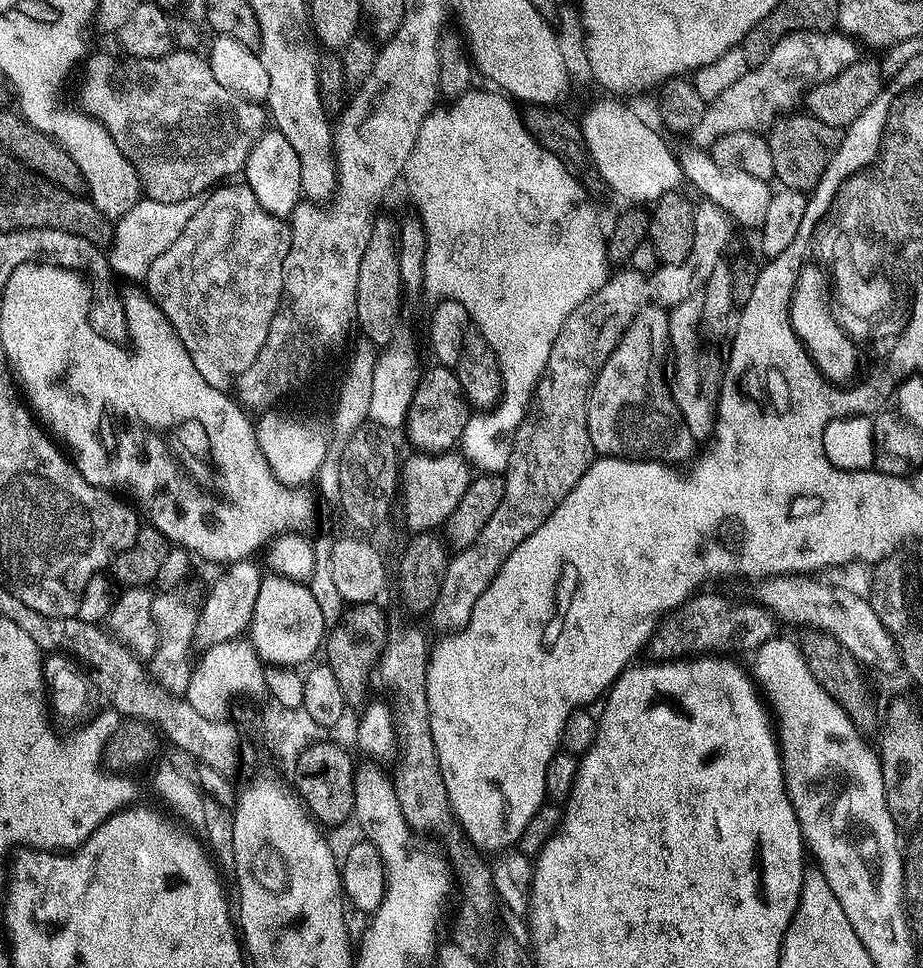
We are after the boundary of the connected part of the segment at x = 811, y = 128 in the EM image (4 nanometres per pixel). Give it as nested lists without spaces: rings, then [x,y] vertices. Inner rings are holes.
[[[801,112],[796,116],[788,117],[782,114],[766,134],[770,146],[770,156],[773,159],[774,178],[783,188],[809,193],[821,180],[826,166],[839,144],[840,134],[835,128],[827,126],[824,122],[814,119],[807,113]]]

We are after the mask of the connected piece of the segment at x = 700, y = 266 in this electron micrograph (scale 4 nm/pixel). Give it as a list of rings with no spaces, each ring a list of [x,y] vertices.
[[[701,199],[699,203],[694,207],[694,246],[690,246],[690,254],[686,254],[686,258],[680,264],[661,264],[647,277],[653,301],[665,302],[664,300],[668,300],[669,305],[674,305],[697,295],[710,278],[714,266],[718,266],[725,259],[724,251],[727,250],[728,243],[732,240],[734,221],[709,200]]]

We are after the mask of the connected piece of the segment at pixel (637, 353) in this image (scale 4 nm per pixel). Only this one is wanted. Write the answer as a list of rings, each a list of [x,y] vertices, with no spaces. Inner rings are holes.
[[[648,302],[637,311],[628,324],[624,337],[618,342],[610,358],[606,358],[606,362],[594,378],[592,388],[588,392],[588,409],[586,410],[586,426],[590,430],[593,453],[600,456],[682,462],[680,460],[686,456],[693,455],[692,447],[697,447],[698,441],[690,434],[682,414],[672,401],[672,393],[666,383],[666,372],[660,369],[663,364],[666,364],[666,357],[670,352],[668,312],[660,308],[663,307],[659,303]]]

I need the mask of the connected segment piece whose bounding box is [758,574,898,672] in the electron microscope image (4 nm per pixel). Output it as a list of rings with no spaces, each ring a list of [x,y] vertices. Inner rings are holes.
[[[811,575],[772,576],[759,581],[759,603],[771,610],[781,621],[792,624],[808,623],[809,629],[818,632],[829,632],[835,640],[842,642],[846,650],[859,660],[865,669],[877,668],[880,672],[892,672],[898,668],[896,643],[874,614],[871,603],[848,588],[827,588],[820,578]]]

